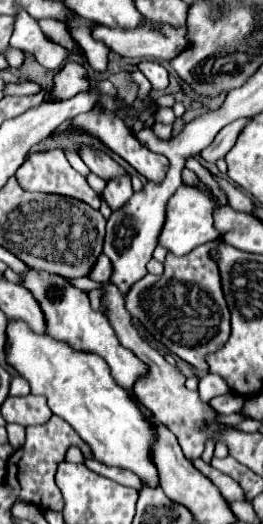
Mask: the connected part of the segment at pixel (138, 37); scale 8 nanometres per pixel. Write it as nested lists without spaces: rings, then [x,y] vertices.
[[[144,18],[136,28],[106,28],[100,24],[94,28],[94,38],[102,40],[110,50],[114,50],[116,54],[126,56],[126,58],[172,60],[174,56],[178,56],[178,52],[188,48],[190,40],[186,40],[186,36],[188,36],[186,24],[174,28],[168,22],[158,22],[158,20],[150,20],[150,18]]]

